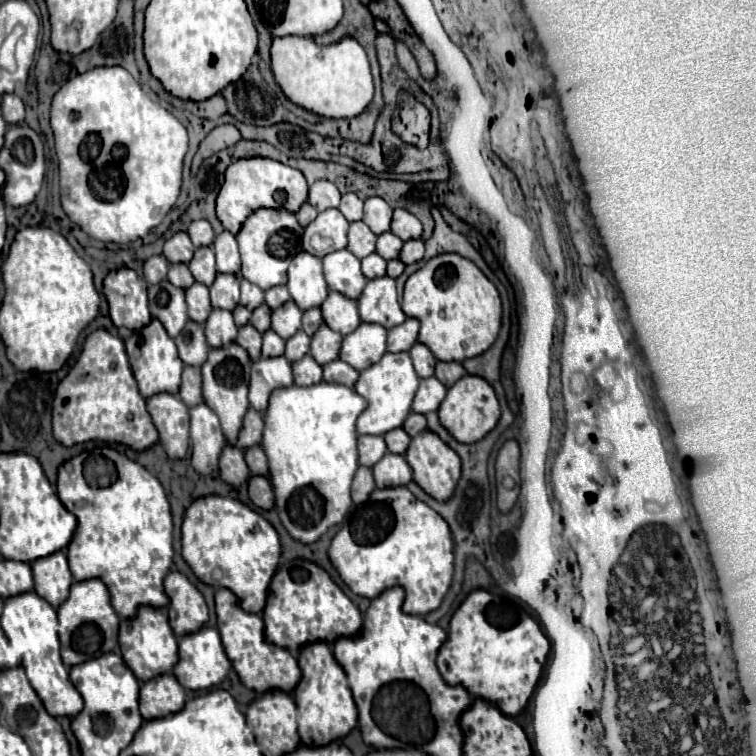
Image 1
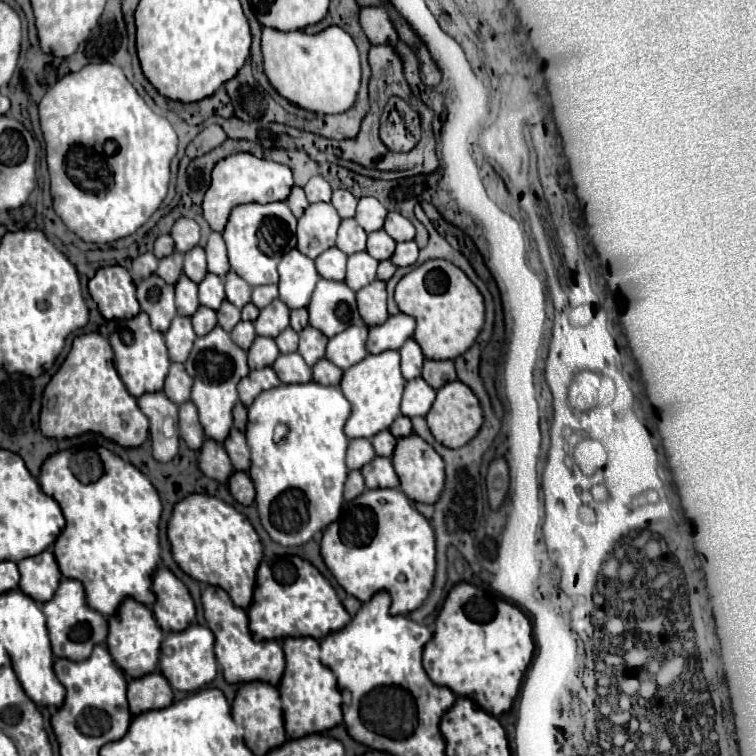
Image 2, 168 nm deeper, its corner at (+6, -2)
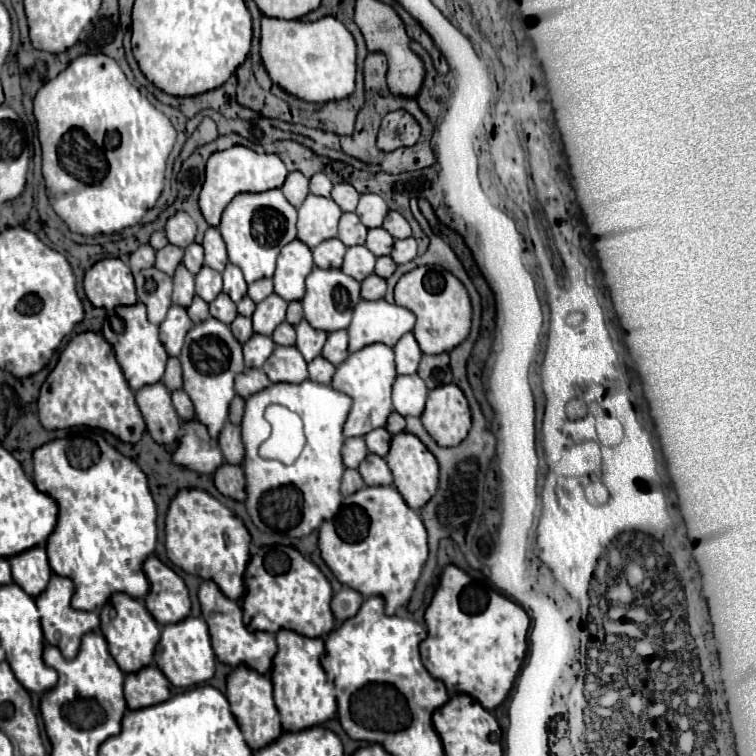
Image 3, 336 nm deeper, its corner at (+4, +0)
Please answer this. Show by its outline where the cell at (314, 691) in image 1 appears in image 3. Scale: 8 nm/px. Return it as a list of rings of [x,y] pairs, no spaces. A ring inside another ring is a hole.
[[[281,629],[277,633],[277,645],[279,651],[273,659],[271,681],[273,681],[273,697],[281,715],[283,729],[299,731],[333,719],[337,713],[337,699],[335,699],[333,683],[327,679],[327,673],[319,663],[319,655],[325,651],[323,639],[311,639]]]

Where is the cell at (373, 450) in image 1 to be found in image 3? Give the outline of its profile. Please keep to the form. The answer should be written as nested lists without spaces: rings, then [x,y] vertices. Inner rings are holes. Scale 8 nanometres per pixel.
[[[363,437],[345,439],[345,445],[343,445],[343,463],[345,463],[345,467],[357,469],[359,463],[361,463],[367,455],[369,455],[369,449],[367,449]]]

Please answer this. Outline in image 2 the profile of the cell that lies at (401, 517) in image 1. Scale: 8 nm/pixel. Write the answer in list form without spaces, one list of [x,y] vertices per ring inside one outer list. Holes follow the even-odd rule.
[[[367,489],[367,491],[361,493],[357,499],[347,501],[345,507],[343,507],[341,517],[325,529],[323,539],[321,539],[321,557],[323,557],[325,565],[329,567],[329,571],[333,573],[333,577],[337,579],[337,583],[339,583],[349,595],[357,597],[359,601],[369,601],[379,589],[383,589],[383,591],[387,591],[387,593],[391,595],[391,599],[393,599],[393,603],[391,603],[391,615],[407,615],[407,613],[415,611],[415,609],[427,599],[427,595],[429,595],[429,591],[431,591],[431,587],[433,587],[433,575],[435,575],[435,535],[433,535],[433,529],[431,529],[429,521],[413,507],[413,503],[407,499],[407,495],[405,495],[401,489],[373,489],[373,491]]]

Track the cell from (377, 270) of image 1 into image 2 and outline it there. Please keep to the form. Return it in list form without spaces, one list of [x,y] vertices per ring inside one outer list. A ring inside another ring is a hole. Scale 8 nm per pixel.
[[[353,253],[347,259],[347,277],[345,283],[353,289],[359,291],[361,287],[369,285],[377,277],[377,265],[379,261],[373,259],[369,253]]]

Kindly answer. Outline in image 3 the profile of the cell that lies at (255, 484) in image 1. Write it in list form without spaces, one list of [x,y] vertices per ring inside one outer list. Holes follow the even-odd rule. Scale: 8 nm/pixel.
[[[221,465],[215,471],[215,485],[217,489],[235,501],[245,501],[245,475],[239,465]]]

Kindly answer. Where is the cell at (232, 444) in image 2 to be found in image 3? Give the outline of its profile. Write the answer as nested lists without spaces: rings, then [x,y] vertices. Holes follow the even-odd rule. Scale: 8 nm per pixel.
[[[227,423],[219,435],[219,447],[223,451],[223,457],[231,465],[241,465],[245,457],[245,445],[241,439],[241,427]]]

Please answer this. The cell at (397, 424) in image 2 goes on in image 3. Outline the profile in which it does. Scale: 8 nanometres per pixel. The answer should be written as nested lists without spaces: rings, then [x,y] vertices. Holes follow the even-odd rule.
[[[391,413],[387,419],[387,427],[385,427],[391,435],[403,433],[405,431],[405,417],[401,417],[399,413]]]

